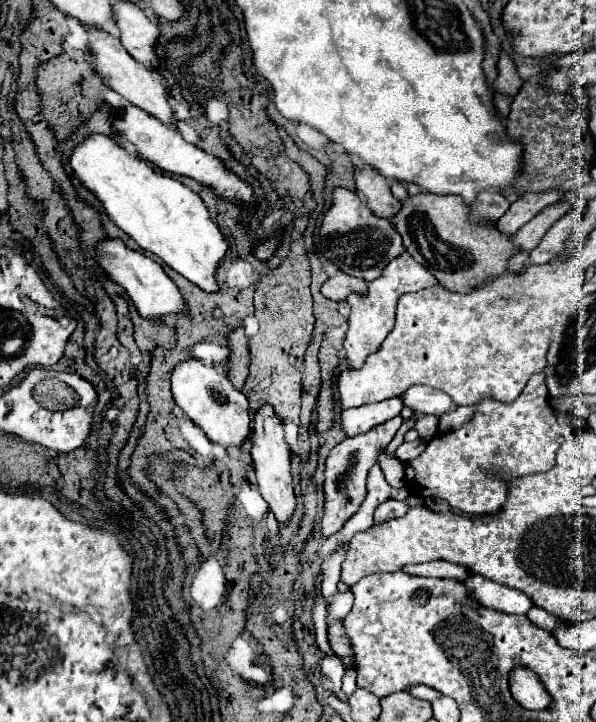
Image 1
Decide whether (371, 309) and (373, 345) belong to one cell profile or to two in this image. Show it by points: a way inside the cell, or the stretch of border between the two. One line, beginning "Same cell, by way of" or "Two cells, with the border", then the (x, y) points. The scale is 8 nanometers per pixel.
Same cell, by way of (373, 327)

